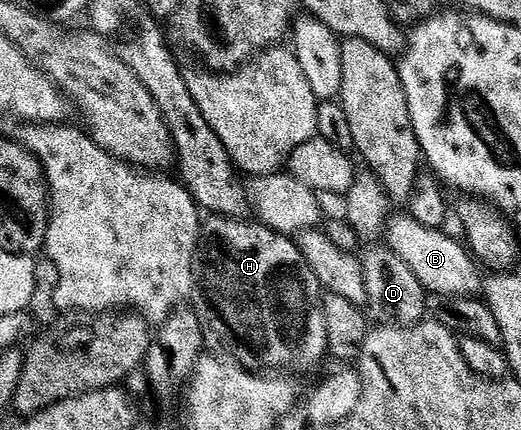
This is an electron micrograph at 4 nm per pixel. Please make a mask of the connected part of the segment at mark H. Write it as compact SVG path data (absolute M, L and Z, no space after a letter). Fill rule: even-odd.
M212 216L200 227L200 239L196 242L196 252L192 260L192 276L195 289L200 289L201 300L208 305L208 310L212 313L212 330L210 326L206 334L207 349L223 356L225 359L231 360L235 365L249 372L288 372L284 370L293 370L296 374L304 374L307 370L314 369L328 354L324 307L318 301L322 294L322 287L317 282L316 277L312 275L312 269L306 264L302 252L296 247L296 243L291 237L277 234L276 231L268 229L263 224L257 224L255 221L252 221L253 223L248 221L238 218Z

